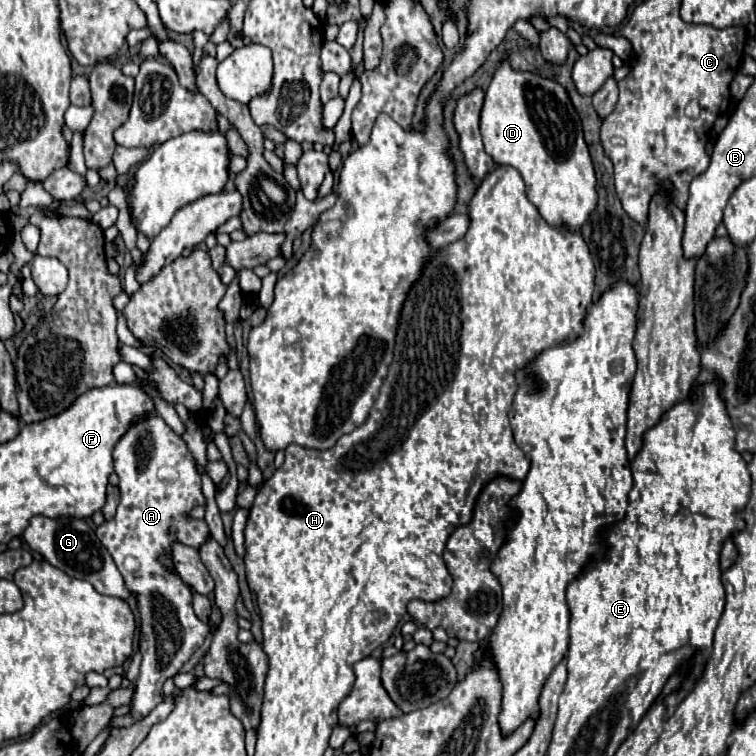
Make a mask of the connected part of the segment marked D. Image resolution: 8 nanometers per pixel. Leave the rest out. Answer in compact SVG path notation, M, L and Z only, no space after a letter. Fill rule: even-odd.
M505 57L489 83L489 89L485 91L485 103L481 109L481 135L485 151L493 157L497 165L511 165L521 173L527 185L529 201L539 209L541 217L549 225L555 227L567 223L575 231L581 229L581 225L585 223L585 219L589 219L593 207L597 205L595 169L583 137L581 117L563 85L553 79L545 79L533 71L517 71L513 69L509 57Z

